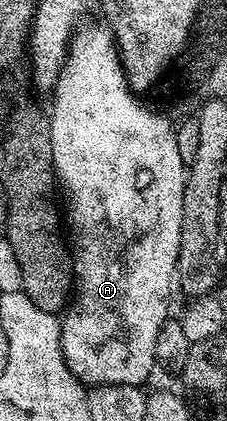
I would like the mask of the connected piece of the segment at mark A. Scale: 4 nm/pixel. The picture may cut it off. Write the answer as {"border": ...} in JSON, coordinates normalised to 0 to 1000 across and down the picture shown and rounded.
{"border":[[[436,55],[436,59],[383,59],[330,71],[330,83],[313,93],[308,107],[295,109],[295,138],[278,145],[278,157],[260,171],[260,183],[242,192],[233,228],[242,242],[225,249],[216,276],[225,283],[225,328],[233,330],[233,387],[242,390],[242,418],[256,437],[295,456],[295,496],[286,487],[286,534],[304,546],[304,591],[322,603],[322,713],[300,722],[286,741],[269,753],[269,770],[260,774],[260,822],[278,827],[278,848],[295,855],[295,869],[348,907],[370,917],[414,919],[423,914],[604,914],[626,917],[630,903],[661,891],[665,884],[687,884],[692,869],[683,865],[683,827],[692,824],[692,786],[709,786],[709,777],[740,762],[744,743],[736,743],[736,703],[753,696],[753,677],[762,686],[762,670],[775,665],[780,651],[771,644],[771,627],[780,625],[780,606],[789,603],[789,580],[797,577],[797,482],[815,473],[815,444],[824,442],[824,401],[811,394],[797,366],[780,361],[780,330],[771,328],[771,297],[758,290],[736,290],[727,280],[700,268],[678,268],[648,249],[626,249],[617,233],[581,221],[573,202],[559,200],[559,178],[542,171],[542,150],[524,140],[524,119],[507,112],[507,90],[489,83],[489,71],[471,67],[467,57]]]}

